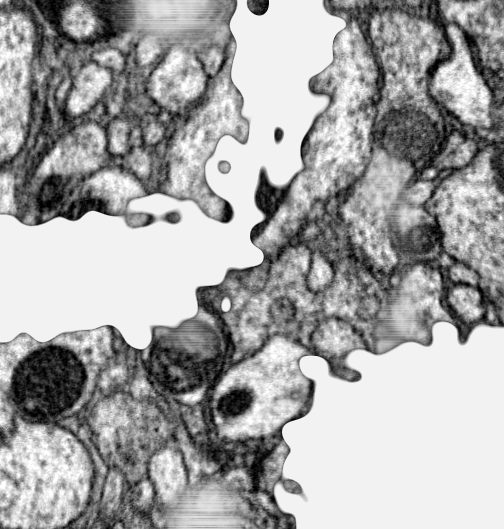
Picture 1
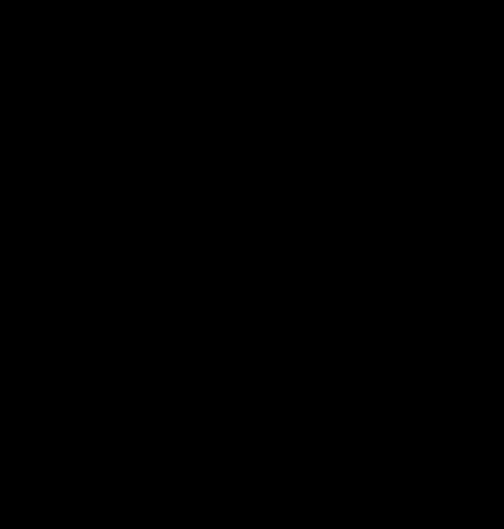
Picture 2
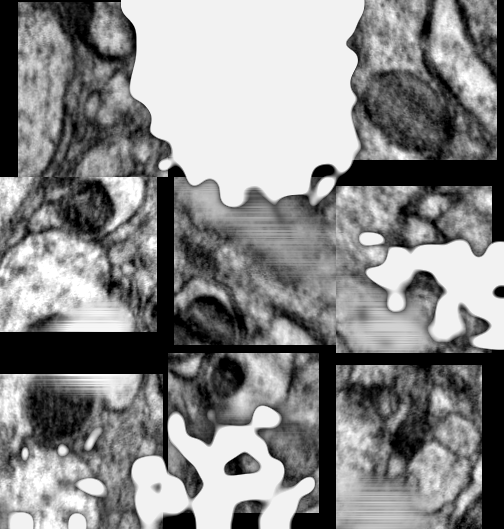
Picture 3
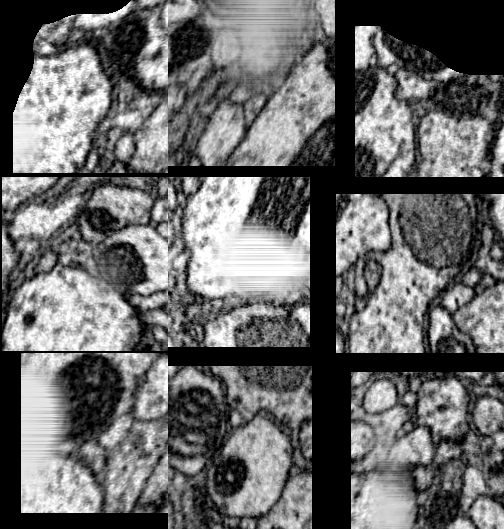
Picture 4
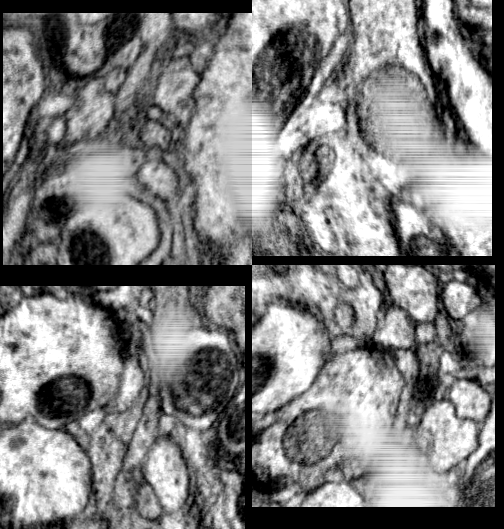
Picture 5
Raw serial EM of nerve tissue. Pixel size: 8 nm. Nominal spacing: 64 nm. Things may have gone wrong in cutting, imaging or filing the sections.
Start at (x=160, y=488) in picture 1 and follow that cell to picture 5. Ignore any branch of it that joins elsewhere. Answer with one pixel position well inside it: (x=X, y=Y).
(x=166, y=471)

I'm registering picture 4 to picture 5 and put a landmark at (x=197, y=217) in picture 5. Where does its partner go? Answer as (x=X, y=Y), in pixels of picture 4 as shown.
(x=193, y=272)

